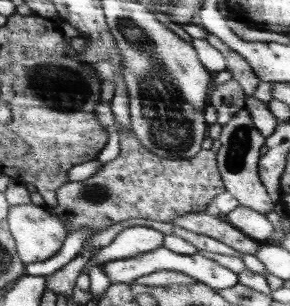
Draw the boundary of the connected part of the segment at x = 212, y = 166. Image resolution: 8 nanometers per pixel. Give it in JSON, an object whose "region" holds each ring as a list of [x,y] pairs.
{"region":[[[114,120],[114,130],[118,132],[120,140],[117,158],[86,180],[62,185],[57,191],[57,205],[46,205],[51,213],[65,222],[67,237],[82,227],[97,234],[128,218],[169,222],[190,212],[206,210],[208,204],[225,191],[216,152],[202,150],[192,159],[168,160],[142,147],[132,128],[126,132]]]}

